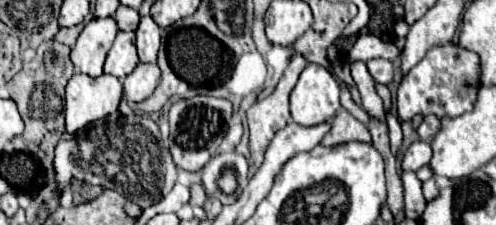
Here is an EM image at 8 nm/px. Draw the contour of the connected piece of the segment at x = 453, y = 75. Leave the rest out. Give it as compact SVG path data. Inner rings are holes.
M456 41L446 45L432 47L426 57L414 65L402 79L396 95L396 109L400 121L410 121L414 115L436 115L444 117L460 117L466 111L472 111L480 89L480 57L478 53L460 47Z

